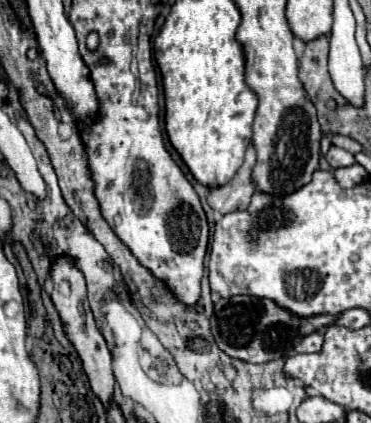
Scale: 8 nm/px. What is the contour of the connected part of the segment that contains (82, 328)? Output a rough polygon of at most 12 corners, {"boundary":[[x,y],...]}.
{"boundary":[[59,257],[51,299],[93,393],[107,407],[111,353],[87,303],[83,273]]}

